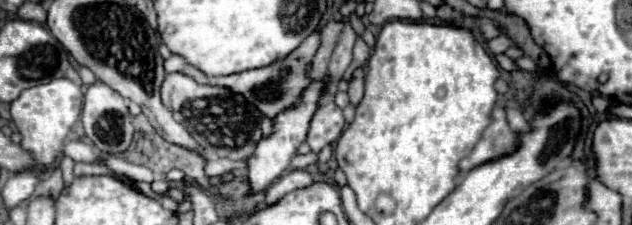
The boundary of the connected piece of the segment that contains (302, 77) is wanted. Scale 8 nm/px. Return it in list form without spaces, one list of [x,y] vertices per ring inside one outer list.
[[[312,33],[312,35],[310,35],[296,51],[292,51],[286,59],[276,61],[276,63],[272,63],[272,65],[268,65],[268,67],[250,69],[250,71],[242,71],[242,73],[234,73],[234,75],[226,75],[226,77],[210,77],[210,75],[198,71],[196,67],[192,67],[192,65],[190,65],[184,57],[180,57],[180,55],[170,55],[170,57],[164,61],[164,69],[166,69],[166,73],[178,71],[178,73],[190,75],[190,77],[194,77],[198,83],[222,85],[222,87],[228,87],[228,89],[232,89],[232,91],[236,91],[236,93],[242,93],[252,105],[256,105],[266,117],[272,119],[272,117],[278,115],[280,111],[292,107],[292,105],[298,101],[302,89],[310,85],[312,79],[308,77],[306,67],[308,67],[308,63],[312,61],[312,57],[314,57],[318,45],[320,45],[320,35],[318,35],[318,33]]]

